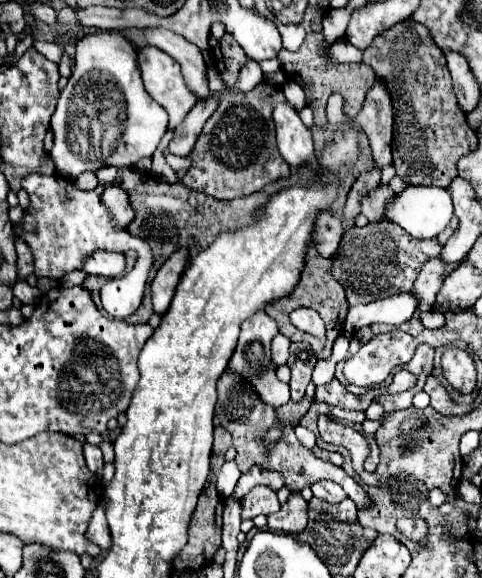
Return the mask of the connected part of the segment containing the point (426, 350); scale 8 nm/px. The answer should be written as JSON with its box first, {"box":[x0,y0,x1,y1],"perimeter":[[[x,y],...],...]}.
{"box":[406,345,434,391],"perimeter":[[[420,345],[412,361],[406,365],[406,369],[417,377],[416,387],[414,387],[416,391],[422,391],[426,377],[432,373],[432,367],[434,367],[432,361],[434,361],[434,349],[428,345]]]}

